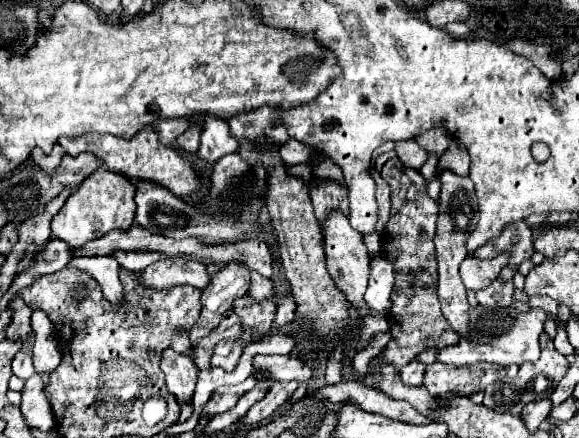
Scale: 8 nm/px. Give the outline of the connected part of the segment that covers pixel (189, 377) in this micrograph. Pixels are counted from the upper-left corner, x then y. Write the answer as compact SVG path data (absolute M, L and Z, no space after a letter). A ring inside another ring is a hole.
M173 348L163 352L161 370L165 372L165 382L171 394L177 396L179 402L189 402L193 388L197 384L197 368L189 356L177 354Z

